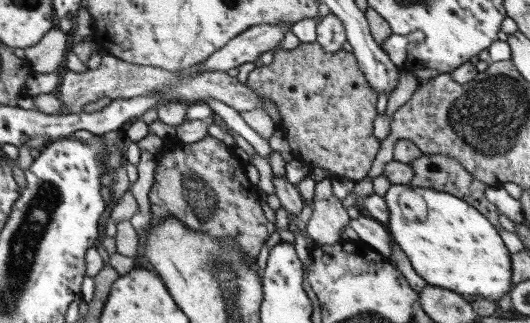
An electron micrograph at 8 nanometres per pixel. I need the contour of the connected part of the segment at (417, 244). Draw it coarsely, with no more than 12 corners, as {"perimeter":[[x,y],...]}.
{"perimeter":[[390,185],[386,229],[428,287],[492,303],[510,253],[450,193]]}

